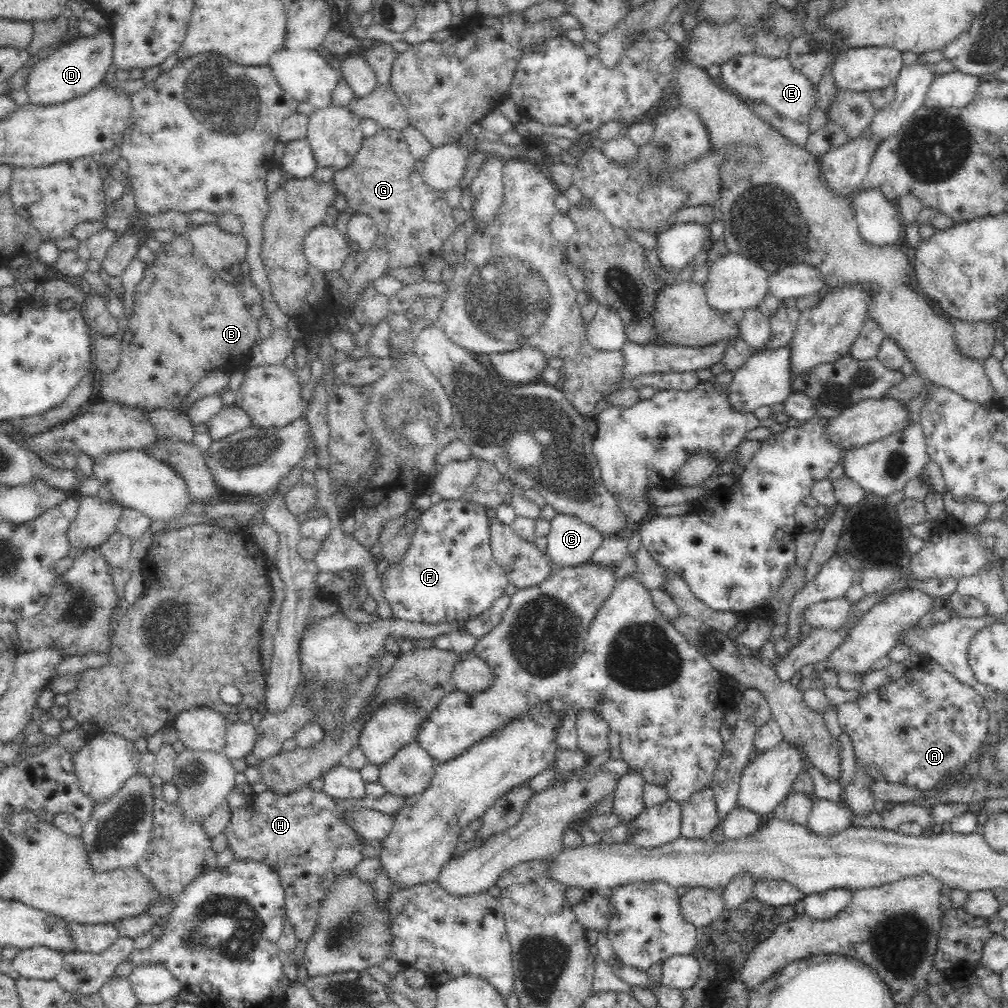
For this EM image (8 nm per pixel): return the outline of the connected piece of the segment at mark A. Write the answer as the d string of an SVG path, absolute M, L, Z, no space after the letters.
M922 659L919 669L905 670L897 681L890 681L859 698L844 700L835 706L841 733L852 742L855 766L861 766L871 780L888 781L920 791L939 785L940 781L966 766L974 758L988 733L986 701L967 684L958 682L936 661Z

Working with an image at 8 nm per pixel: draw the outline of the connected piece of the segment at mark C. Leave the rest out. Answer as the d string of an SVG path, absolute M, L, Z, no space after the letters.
M560 513L550 520L547 555L559 568L591 560L605 536L592 525L570 513Z

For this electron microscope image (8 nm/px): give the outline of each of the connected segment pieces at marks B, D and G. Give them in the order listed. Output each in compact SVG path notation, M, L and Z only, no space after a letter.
M176 235L170 244L162 244L162 250L158 255L158 260L156 260L153 265L146 265L143 279L135 288L132 311L121 340L122 358L120 364L118 364L111 373L97 374L95 378L96 383L100 385L102 400L122 403L128 407L138 407L147 412L152 410L176 410L178 406L186 400L186 396L192 392L192 389L194 389L200 383L200 380L205 378L210 371L226 368L226 366L232 362L234 356L240 358L240 356L248 354L248 350L256 344L255 338L258 336L258 325L260 324L260 320L264 318L264 315L267 316L266 309L264 309L262 291L254 286L248 275L243 275L241 281L237 283L226 282L220 279L216 271L204 266L199 260L193 257L193 254L190 241L186 241L184 237Z
M109 27L100 28L101 33L93 37L84 36L70 45L62 45L53 54L39 59L29 68L24 91L30 105L53 106L70 102L90 92L100 81L110 64L114 63L113 40Z
M380 127L375 136L364 138L360 150L351 164L337 170L333 180L336 188L347 200L347 208L355 213L368 214L374 219L377 231L387 239L390 252L389 268L408 268L426 264L436 254L441 253L445 241L455 232L454 212L448 205L446 194L426 184L422 174L415 167L416 159L406 143L403 130L390 130Z

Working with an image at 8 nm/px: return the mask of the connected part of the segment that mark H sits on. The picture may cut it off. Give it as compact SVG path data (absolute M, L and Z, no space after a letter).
M308 785L284 796L278 796L272 791L260 794L253 793L244 804L230 809L229 820L223 833L226 836L227 848L232 851L234 861L264 863L266 867L278 875L285 896L285 918L294 927L298 940L307 943L314 936L314 932L318 930L320 908L322 908L324 898L332 890L334 880L338 876L350 874L363 859L366 842L363 841L358 831L346 821L344 814L366 809L395 815L402 808L404 802L406 802L406 797L393 795L388 791L378 798L366 794L357 799L339 799L331 797L322 790L312 790Z

